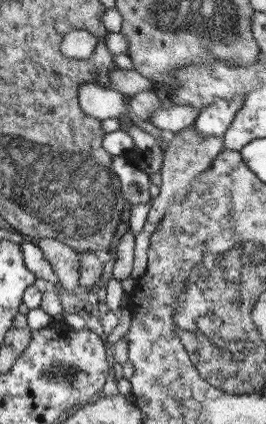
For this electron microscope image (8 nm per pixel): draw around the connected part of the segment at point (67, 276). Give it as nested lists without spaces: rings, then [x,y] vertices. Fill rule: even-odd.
[[[34,240],[36,248],[42,250],[58,276],[58,284],[70,294],[80,286],[80,252],[64,246],[58,240]]]

